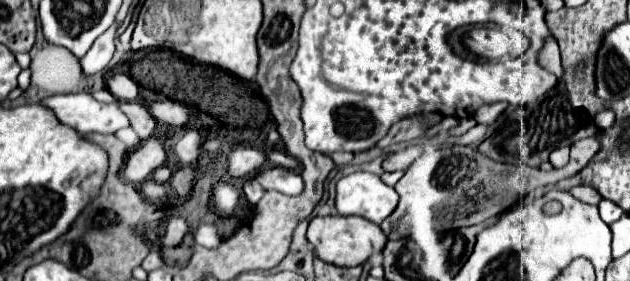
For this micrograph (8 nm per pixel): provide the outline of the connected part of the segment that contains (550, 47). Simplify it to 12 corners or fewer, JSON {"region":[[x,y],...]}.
{"region":[[553,36],[545,38],[537,62],[563,80],[559,46]]}

